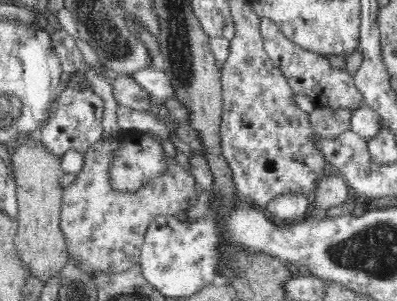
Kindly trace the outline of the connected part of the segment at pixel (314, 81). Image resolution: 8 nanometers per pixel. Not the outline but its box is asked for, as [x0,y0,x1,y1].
[260,18,364,112]

